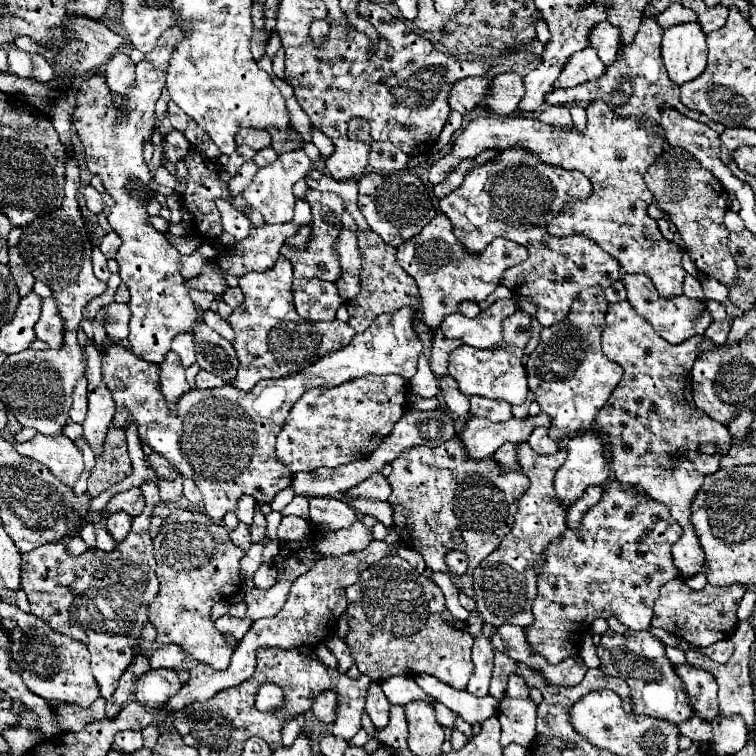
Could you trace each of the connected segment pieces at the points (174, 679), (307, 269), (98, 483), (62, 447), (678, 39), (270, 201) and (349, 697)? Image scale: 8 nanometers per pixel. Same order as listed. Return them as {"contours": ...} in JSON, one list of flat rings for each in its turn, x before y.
{"contours":[[[152,669,142,675,136,683,134,695,146,709,162,707,172,695,178,693,182,683,178,681,178,673,170,669]],[[308,189,306,193,306,201,312,207,312,233,308,239,308,247,306,249,296,249,290,245,284,245,280,249,280,255,286,257,292,267,294,267,294,277,302,279,302,277,318,277,322,281,332,281,336,283,340,277,340,263,338,263,338,253,336,253,336,243,338,243,338,235,342,229,342,213,344,213,344,203,338,195,334,193,322,193,316,189]],[[110,427,106,445,104,445,104,453,102,457,96,459,96,467,90,473,86,493,90,497,98,497,100,493,108,491,114,483,120,483,130,473,132,473,132,465,130,465,130,457,126,449,124,429]],[[36,435,26,443,14,443,14,449,38,463,44,463,64,485,74,487,84,471,84,457,78,445,64,435]],[[680,23,664,31,662,59,676,85,696,79,706,69,706,33,698,23]],[[290,151,290,153,282,153,272,165,258,169,252,185,242,193,244,199,262,213,264,223,288,223,294,217,294,203,296,197,292,193,292,187,298,179,306,177,310,173,310,159,306,159,304,153,300,151]],[[342,675,336,683,336,693,338,693,338,717,334,721,332,733,336,737,342,737,346,743,362,729,360,725,360,715,364,711,364,697,366,691,374,682,370,677,360,677,358,681,350,679,348,675]]]}

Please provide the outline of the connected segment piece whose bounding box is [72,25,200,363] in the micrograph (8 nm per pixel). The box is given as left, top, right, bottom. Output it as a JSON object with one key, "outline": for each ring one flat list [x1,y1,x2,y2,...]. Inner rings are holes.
{"outline":[[174,25,166,29,154,51,150,51,136,65,136,85,126,97,126,105,114,105,110,89,102,81,102,73,96,73,82,81,76,93,76,105,72,113,74,129,84,145,86,167,96,173,106,191,112,195,112,207,104,207,112,229,120,235,122,245,116,261,120,265,122,283,130,291,130,335,132,351,152,363,162,363,170,351,170,341,178,333,190,333,200,317,186,279,180,275,180,251,168,241,168,237,152,227,148,221,148,201,152,173,142,157,142,143,152,137,154,129,154,105,166,87,166,69,178,43,184,39,184,31]]}

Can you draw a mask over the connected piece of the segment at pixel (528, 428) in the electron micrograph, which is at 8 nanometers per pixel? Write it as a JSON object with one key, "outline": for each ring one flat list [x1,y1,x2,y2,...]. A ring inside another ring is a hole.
{"outline":[[540,413,526,419,510,419,506,423,492,423,482,417,472,417,458,433,462,439,468,459,482,461,492,457,494,451,504,443,522,443,536,427,548,427,550,419]]}

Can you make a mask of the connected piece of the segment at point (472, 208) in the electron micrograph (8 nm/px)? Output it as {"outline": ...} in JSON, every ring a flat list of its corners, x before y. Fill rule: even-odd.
{"outline":[[508,149,508,151,498,153,494,157,494,161,488,161,480,167,470,169,466,173,462,185,456,191,452,191,450,195,446,195,444,199,440,199,440,211,446,213,446,217,452,221,456,237,462,239,464,247,470,253,478,253,496,237,516,241,530,251,530,257,526,263,516,265,506,271,506,277,502,277,502,285,506,285,510,289,514,289,518,285,516,293,530,297,538,305,536,319,544,327,550,327,550,325,556,325,566,319,566,315,580,291,584,291,588,287,606,289,606,285,612,285,614,281,620,279,618,261,610,253,606,253,600,245,596,245,596,241,590,241,582,233,574,233,568,237,554,237,546,229,548,223,554,219,554,215,560,209,566,209,568,203,574,203,578,199,580,201,588,199,590,193,592,193,592,183,580,171,566,171,566,169,544,163,538,157,534,157,532,153,526,153,522,149]]}

